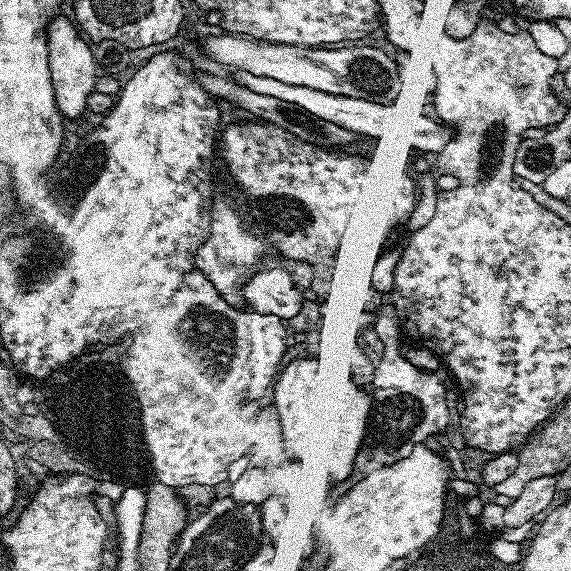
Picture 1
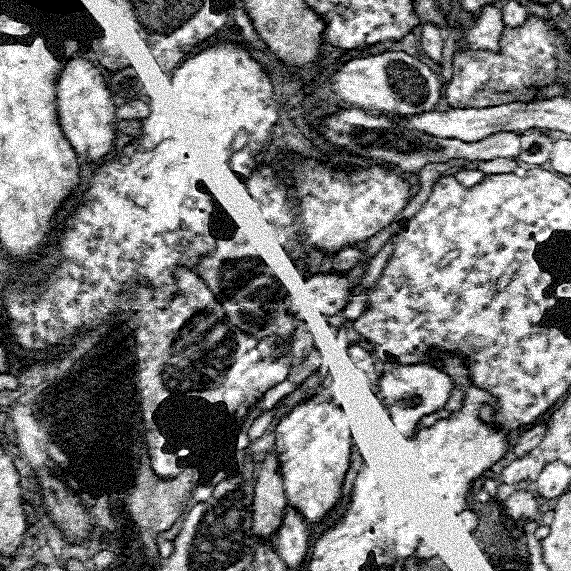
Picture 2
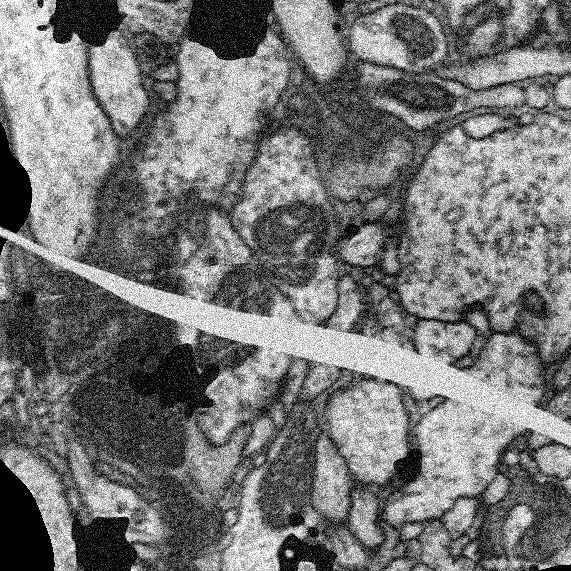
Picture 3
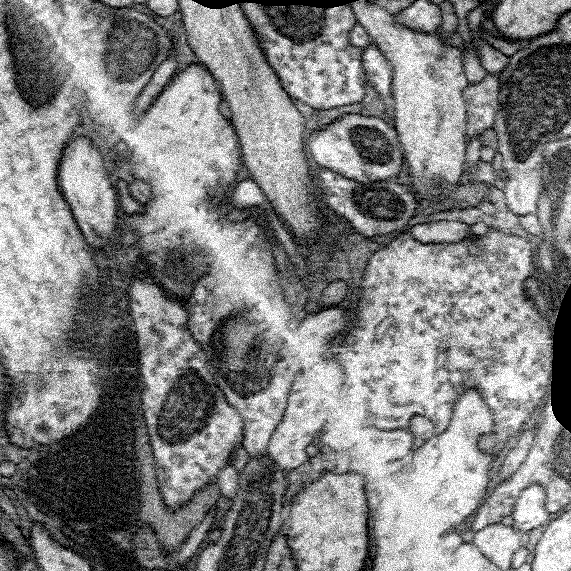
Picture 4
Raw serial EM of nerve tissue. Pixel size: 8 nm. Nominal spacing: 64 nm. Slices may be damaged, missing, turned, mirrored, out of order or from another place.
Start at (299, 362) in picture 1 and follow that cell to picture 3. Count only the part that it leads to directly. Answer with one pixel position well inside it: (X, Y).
(369, 423)

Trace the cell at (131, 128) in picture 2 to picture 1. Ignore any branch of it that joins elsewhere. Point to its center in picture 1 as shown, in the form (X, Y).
(96, 103)

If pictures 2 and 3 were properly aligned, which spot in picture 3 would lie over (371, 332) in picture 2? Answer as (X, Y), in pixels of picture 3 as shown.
(398, 285)

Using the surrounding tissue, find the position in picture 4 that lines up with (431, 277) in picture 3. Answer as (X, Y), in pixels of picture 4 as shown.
(372, 378)

